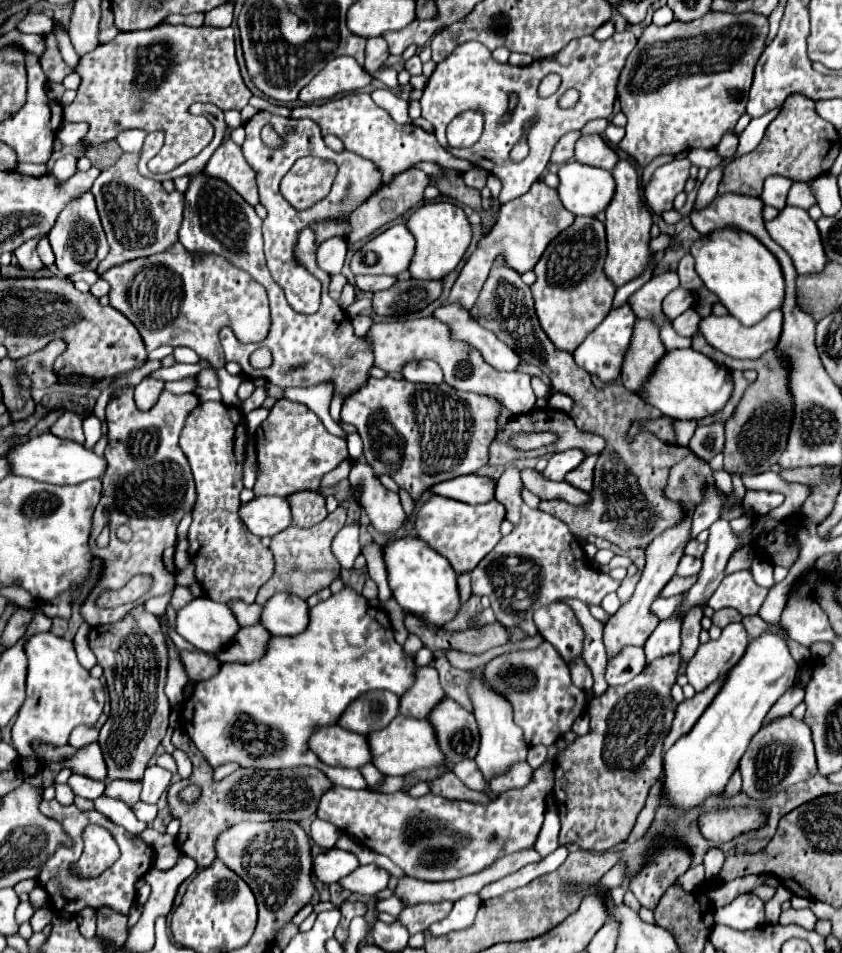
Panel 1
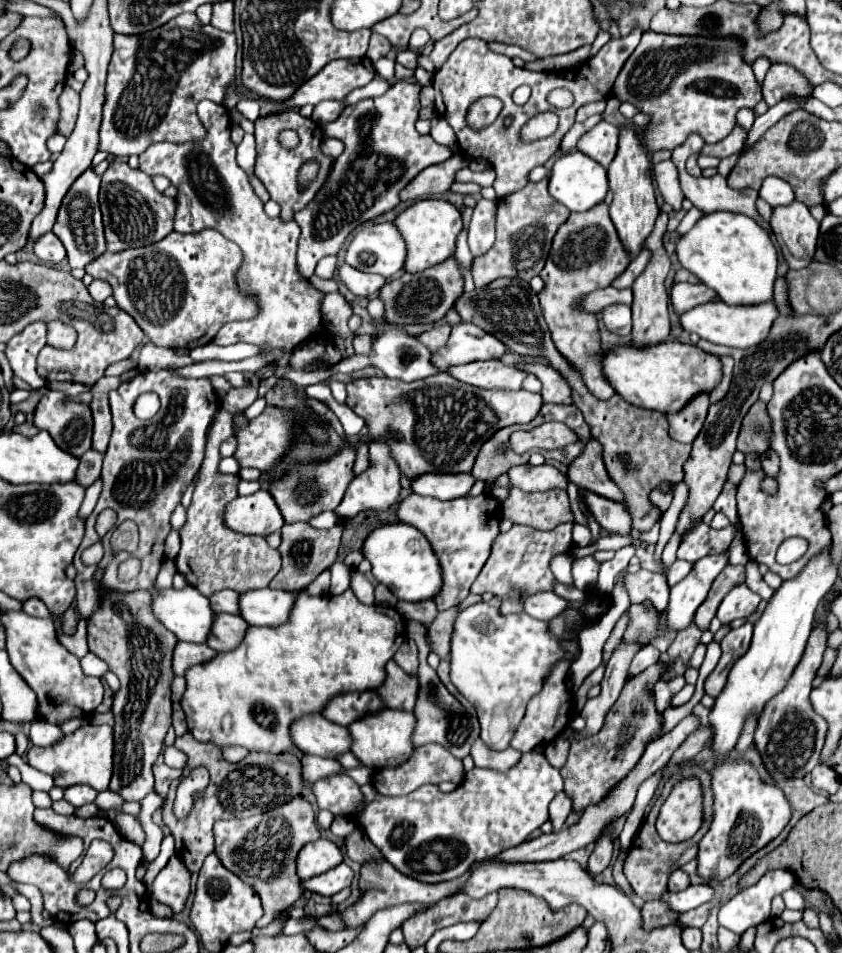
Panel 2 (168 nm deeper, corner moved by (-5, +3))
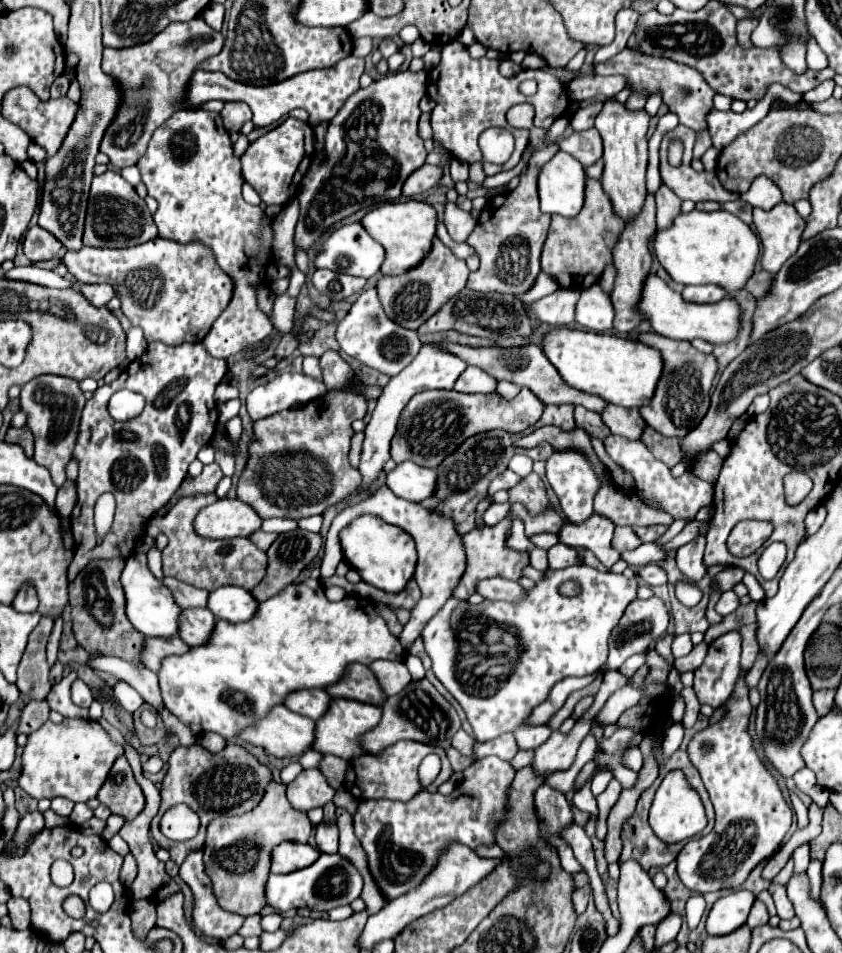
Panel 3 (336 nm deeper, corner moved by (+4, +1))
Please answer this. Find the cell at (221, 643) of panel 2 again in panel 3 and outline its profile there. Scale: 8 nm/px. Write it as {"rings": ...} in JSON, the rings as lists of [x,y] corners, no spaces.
{"rings":[[[184,609],[180,615],[178,637],[184,643],[188,643],[190,647],[202,645],[208,641],[212,627],[214,627],[212,611],[208,611],[208,609]]]}

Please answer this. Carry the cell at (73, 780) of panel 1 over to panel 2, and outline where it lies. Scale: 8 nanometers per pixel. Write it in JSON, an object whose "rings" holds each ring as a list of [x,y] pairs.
{"rings":[[[71,785],[65,789],[65,799],[69,803],[73,803],[75,807],[91,803],[91,801],[95,801],[95,797],[97,797],[97,791],[91,789],[89,785]]]}

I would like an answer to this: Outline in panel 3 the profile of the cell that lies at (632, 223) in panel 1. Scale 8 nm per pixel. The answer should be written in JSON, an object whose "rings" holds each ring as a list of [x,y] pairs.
{"rings":[[[606,99],[602,111],[596,117],[594,127],[600,131],[604,141],[604,173],[602,187],[612,199],[614,211],[624,219],[634,219],[644,205],[646,197],[646,167],[648,167],[648,119],[650,115],[642,111],[630,111],[624,103],[616,99]]]}

